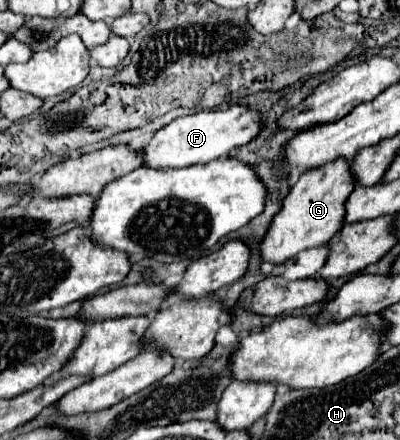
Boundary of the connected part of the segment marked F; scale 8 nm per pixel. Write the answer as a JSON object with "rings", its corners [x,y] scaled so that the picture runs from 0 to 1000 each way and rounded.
{"rings":[[[575,239],[550,252],[495,252],[485,261],[445,266],[410,293],[400,293],[365,339],[350,343],[365,380],[470,380],[490,370],[520,370],[530,361],[570,352],[585,334],[605,334],[645,311],[655,298],[655,257],[620,239]]]}

